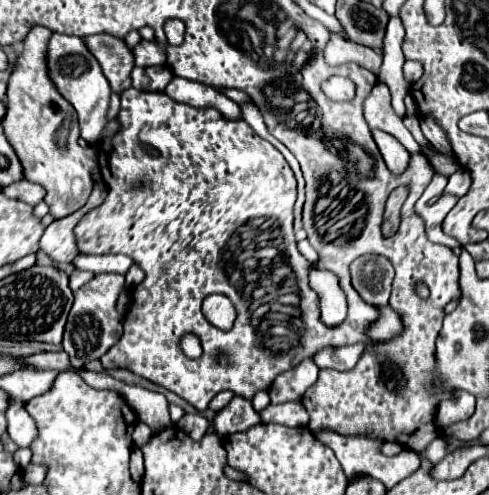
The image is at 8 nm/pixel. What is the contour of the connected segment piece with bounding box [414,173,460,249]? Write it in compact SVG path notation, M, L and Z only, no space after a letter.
M440 173L432 175L432 181L428 183L428 187L424 189L422 197L416 201L414 211L418 213L418 217L424 219L426 225L426 235L430 237L430 241L436 244L445 245L451 249L459 246L459 242L454 237L448 237L442 233L442 219L446 217L446 213L456 205L458 197L456 195L448 195L444 193L448 179L442 177Z

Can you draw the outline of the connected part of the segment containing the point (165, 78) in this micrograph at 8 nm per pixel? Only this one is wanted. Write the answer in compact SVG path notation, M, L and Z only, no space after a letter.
M152 65L152 67L136 67L132 71L132 87L140 91L164 91L164 87L172 81L174 73L168 65Z

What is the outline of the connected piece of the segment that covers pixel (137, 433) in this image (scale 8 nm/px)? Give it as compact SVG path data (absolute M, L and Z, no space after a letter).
M138 423L138 425L136 425L136 429L134 429L134 433L132 433L134 445L140 449L142 445L146 445L146 441L150 441L150 437L152 437L150 427L148 427L146 423Z

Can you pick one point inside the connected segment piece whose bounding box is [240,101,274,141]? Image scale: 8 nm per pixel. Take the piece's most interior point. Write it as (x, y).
(250, 114)

